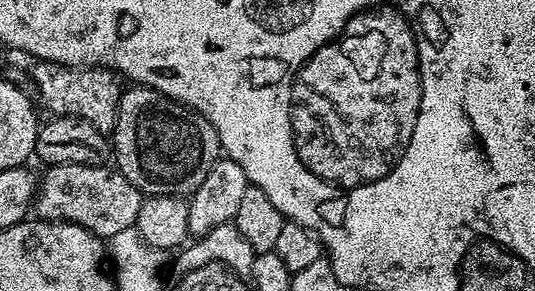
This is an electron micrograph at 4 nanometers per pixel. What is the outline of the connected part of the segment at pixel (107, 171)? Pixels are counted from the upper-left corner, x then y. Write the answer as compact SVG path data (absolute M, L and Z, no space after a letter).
M57 165L48 166L44 171L47 172L38 180L33 204L38 218L51 223L76 223L100 237L110 237L121 233L121 229L134 227L145 196L119 170L110 166Z

